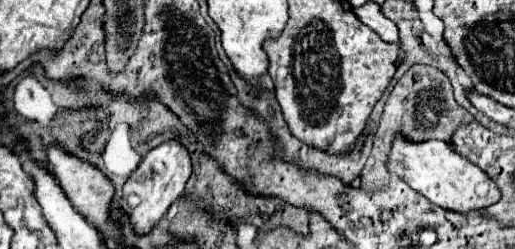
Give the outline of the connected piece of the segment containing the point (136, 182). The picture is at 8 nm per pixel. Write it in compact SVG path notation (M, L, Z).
M169 139L147 153L147 157L139 163L139 167L125 183L121 199L121 207L127 213L131 213L133 227L137 233L151 231L151 227L167 213L171 203L181 197L189 175L191 175L191 157L187 147L179 139Z

